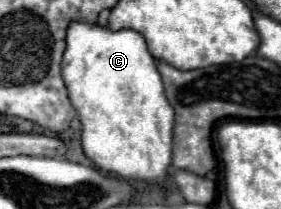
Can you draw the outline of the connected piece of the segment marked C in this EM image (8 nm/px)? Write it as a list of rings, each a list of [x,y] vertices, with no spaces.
[[[71,21],[65,41],[67,47],[61,61],[61,77],[69,91],[69,101],[77,109],[83,125],[81,141],[85,155],[93,159],[103,171],[117,173],[123,179],[161,185],[171,167],[173,107],[165,99],[157,63],[147,51],[143,35],[131,29],[111,31],[107,27],[99,27],[97,23]]]

